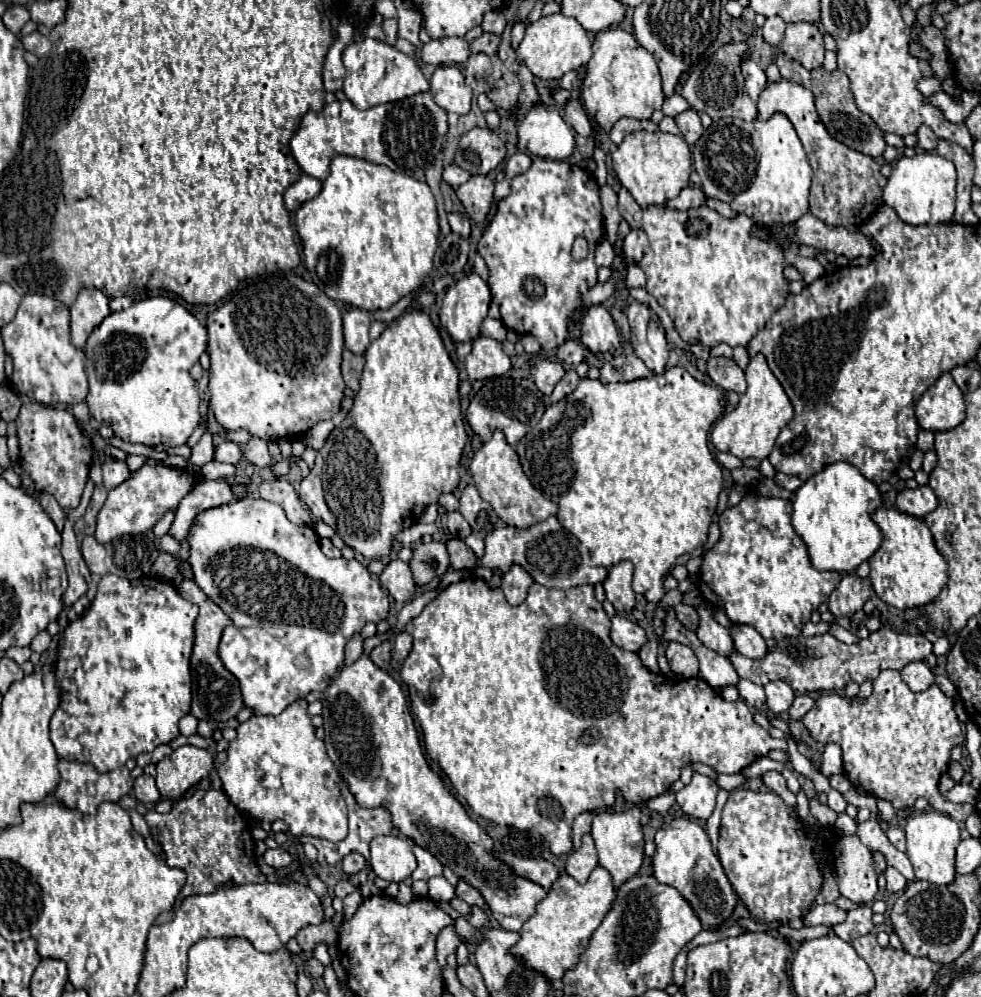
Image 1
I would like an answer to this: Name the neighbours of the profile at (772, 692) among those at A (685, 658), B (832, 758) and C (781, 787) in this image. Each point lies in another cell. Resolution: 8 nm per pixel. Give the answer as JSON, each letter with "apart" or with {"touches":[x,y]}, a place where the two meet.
{"A":"apart","B":"apart","C":"apart"}

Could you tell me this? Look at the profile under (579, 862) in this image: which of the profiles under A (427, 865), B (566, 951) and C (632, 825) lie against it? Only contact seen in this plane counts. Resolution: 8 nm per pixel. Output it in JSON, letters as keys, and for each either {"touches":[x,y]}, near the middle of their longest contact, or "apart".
{"A":"apart","B":{"touches":[579,882]},"C":{"touches":[595,848]}}

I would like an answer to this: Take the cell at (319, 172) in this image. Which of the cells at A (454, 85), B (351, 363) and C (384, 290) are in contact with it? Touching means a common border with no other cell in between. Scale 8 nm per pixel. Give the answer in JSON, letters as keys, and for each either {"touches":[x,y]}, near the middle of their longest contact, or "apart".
{"A":{"touches":[436,103]},"B":"apart","C":{"touches":[368,162]}}

